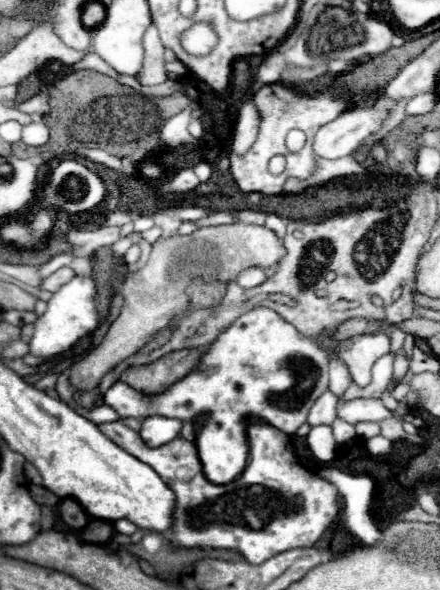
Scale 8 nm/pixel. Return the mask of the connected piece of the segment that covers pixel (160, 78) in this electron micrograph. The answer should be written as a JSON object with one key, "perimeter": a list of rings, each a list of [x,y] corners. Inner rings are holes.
{"perimeter":[[[151,24],[147,34],[145,34],[145,40],[153,42],[153,50],[149,50],[147,56],[151,58],[145,58],[145,68],[143,72],[137,76],[139,84],[141,86],[155,86],[155,84],[163,84],[167,80],[167,74],[165,74],[165,58],[163,58],[163,44],[159,40],[159,32],[157,28]]]}

